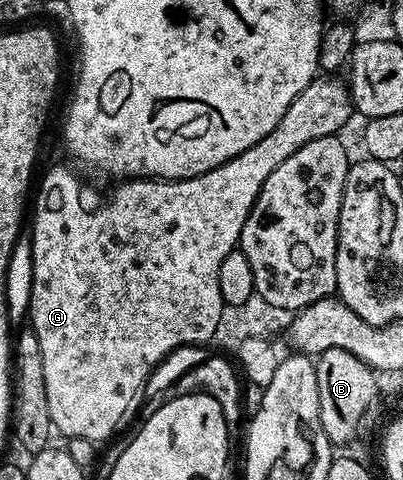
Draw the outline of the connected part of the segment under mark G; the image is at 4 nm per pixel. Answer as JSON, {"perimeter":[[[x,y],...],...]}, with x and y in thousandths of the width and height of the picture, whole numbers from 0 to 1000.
{"perimeter":[[[779,160],[712,219],[712,235],[653,294],[623,302],[593,327],[524,352],[514,360],[494,360],[494,369],[464,369],[462,373],[385,373],[377,369],[320,369],[300,381],[253,423],[233,431],[211,431],[211,406],[201,400],[201,373],[171,348],[132,348],[102,373],[102,400],[92,406],[92,433],[82,440],[82,600],[72,606],[72,656],[82,663],[77,688],[97,702],[97,735],[107,735],[107,794],[117,802],[117,852],[127,852],[127,877],[144,900],[161,904],[164,917],[186,910],[206,910],[216,919],[248,925],[270,904],[288,900],[290,865],[310,856],[310,840],[320,840],[320,823],[340,815],[340,798],[360,790],[360,773],[370,773],[370,756],[380,748],[400,748],[429,715],[489,715],[491,719],[516,717],[529,704],[533,681],[543,671],[543,656],[558,642],[561,631],[543,610],[543,552],[563,527],[573,527],[596,508],[598,479],[672,360],[732,310],[752,310],[762,294],[782,294],[792,285],[836,281],[844,265],[866,248],[866,238],[878,238],[881,225],[866,196],[866,183],[854,171],[846,173],[836,160]]]}

